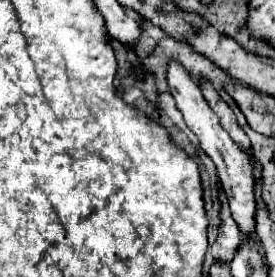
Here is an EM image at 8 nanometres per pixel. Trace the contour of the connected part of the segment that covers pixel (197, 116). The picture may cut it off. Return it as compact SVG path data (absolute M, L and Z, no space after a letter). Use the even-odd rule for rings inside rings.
M170 61L168 63L168 89L178 105L178 109L184 115L186 125L196 133L202 151L214 161L216 169L218 169L218 177L222 181L222 187L228 195L228 203L230 203L230 211L234 221L238 223L240 231L246 235L246 231L250 231L254 235L254 211L256 211L256 203L254 203L254 177L252 177L252 167L250 167L250 157L230 139L230 135L220 127L218 117L214 115L214 111L208 107L208 103L204 101L200 87L196 85L196 81L192 79L192 75L178 63L178 61Z

